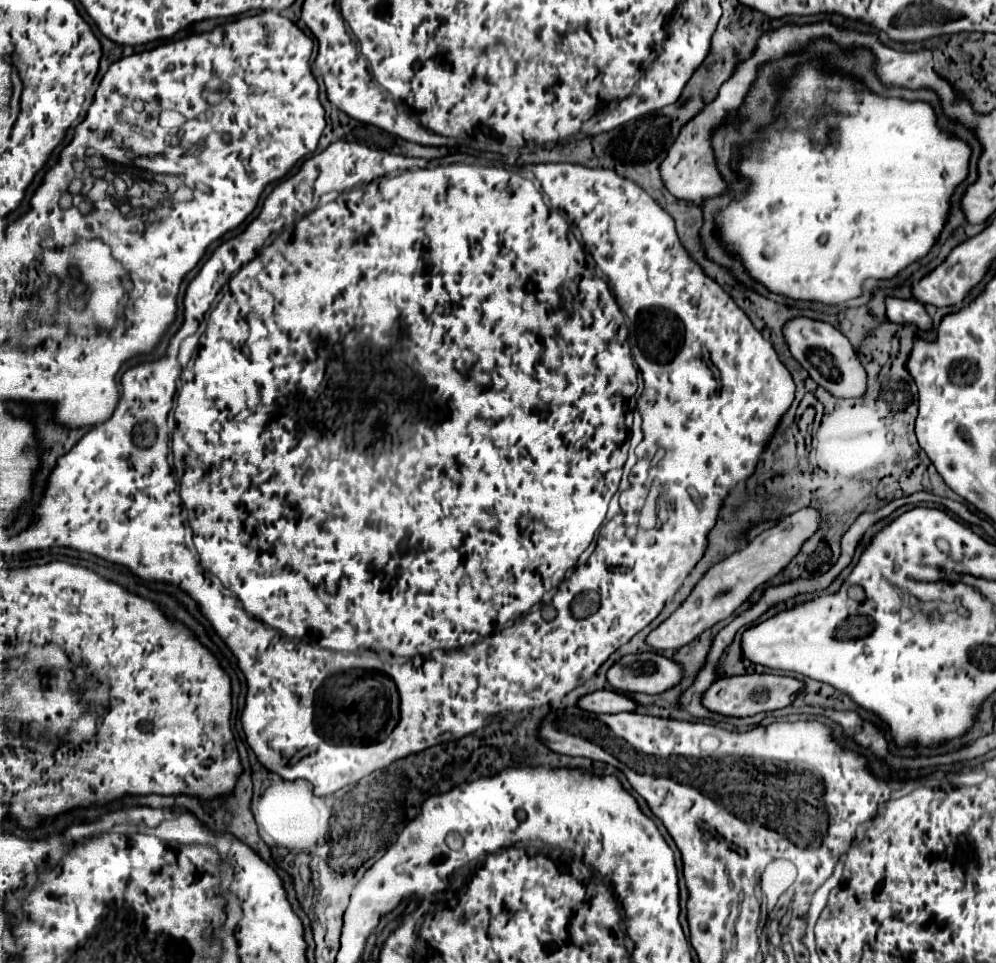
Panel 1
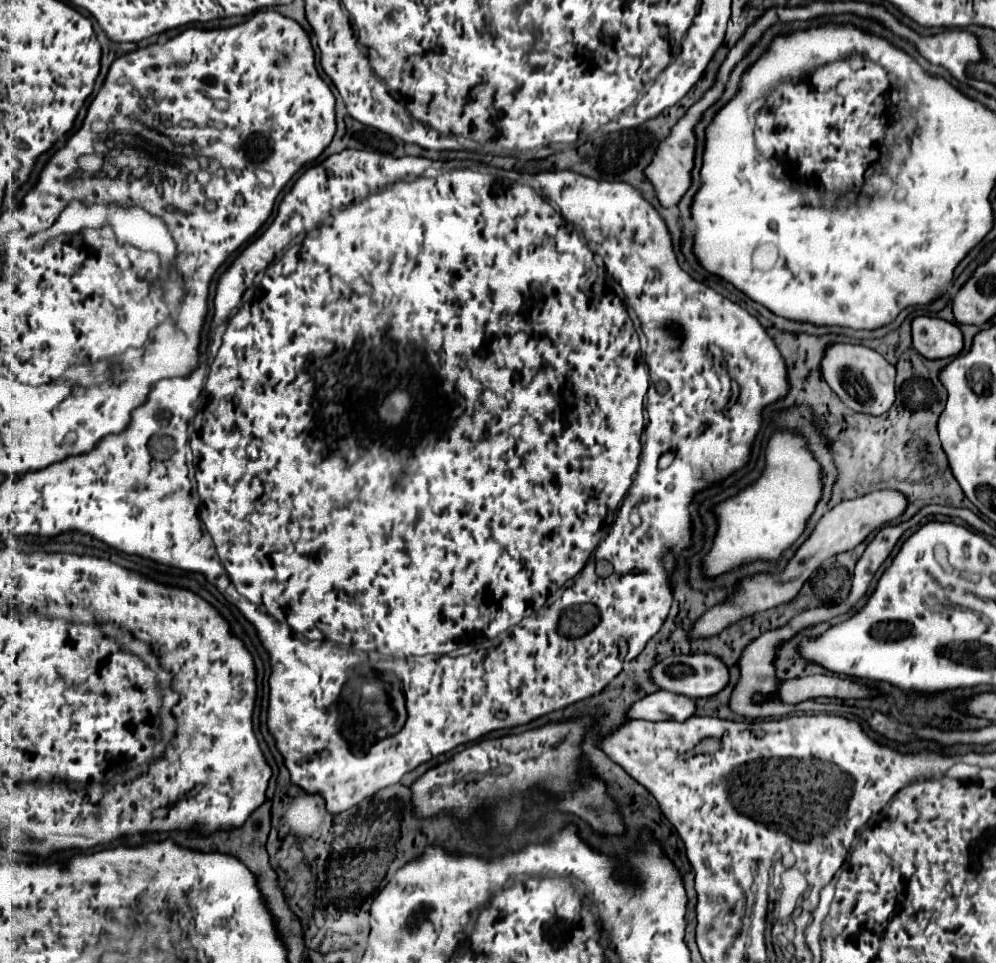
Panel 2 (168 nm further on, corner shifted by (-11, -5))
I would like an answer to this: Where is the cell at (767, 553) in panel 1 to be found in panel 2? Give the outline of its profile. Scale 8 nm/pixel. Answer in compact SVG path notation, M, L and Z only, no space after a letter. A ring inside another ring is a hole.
M877 490L877 492L869 492L861 498L855 500L847 500L837 504L835 508L831 508L817 524L817 528L813 530L813 534L809 536L809 540L797 550L797 554L793 556L793 560L787 564L785 572L771 576L771 574L759 574L755 578L747 578L743 580L743 584L739 586L739 590L733 594L733 598L729 598L727 604L723 606L715 606L711 610L707 610L693 626L691 630L691 638L707 638L707 636L715 636L719 634L723 628L731 626L733 622L741 620L743 616L749 614L757 614L769 608L775 608L779 604L791 602L801 586L805 584L805 580L831 556L837 556L841 552L853 550L855 546L859 546L873 530L879 530L881 526L885 526L887 522L899 518L905 508L907 508L909 500L907 496L903 496L903 492L895 492L895 490Z

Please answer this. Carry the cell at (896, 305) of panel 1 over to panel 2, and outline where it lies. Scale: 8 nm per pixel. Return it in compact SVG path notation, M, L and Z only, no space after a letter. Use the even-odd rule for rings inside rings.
M917 316L913 320L913 348L929 360L951 358L963 350L963 334L957 324L947 320Z

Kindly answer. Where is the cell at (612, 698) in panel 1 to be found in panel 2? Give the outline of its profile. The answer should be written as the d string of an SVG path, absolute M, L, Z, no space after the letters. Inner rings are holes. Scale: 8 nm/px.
M659 690L655 694L645 696L643 700L635 702L629 710L631 718L641 720L689 720L695 716L695 700L683 694L673 694L667 690Z

